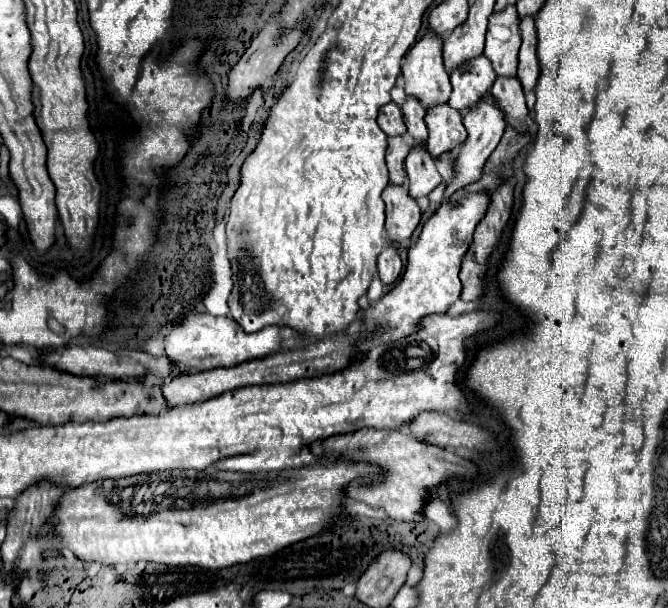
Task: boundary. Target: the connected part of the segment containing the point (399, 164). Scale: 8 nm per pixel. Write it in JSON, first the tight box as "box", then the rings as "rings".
{"box":[386,137,410,183],"rings":[[[388,137],[388,147],[386,147],[386,165],[388,165],[388,177],[390,183],[404,183],[406,181],[406,171],[404,171],[404,159],[408,155],[410,147],[404,143],[402,137]]]}

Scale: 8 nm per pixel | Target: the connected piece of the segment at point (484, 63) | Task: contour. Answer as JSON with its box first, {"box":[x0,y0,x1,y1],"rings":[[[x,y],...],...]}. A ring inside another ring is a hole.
{"box":[450,55,496,111],"rings":[[[480,55],[468,61],[468,65],[460,65],[456,73],[450,73],[452,81],[452,95],[450,95],[450,107],[458,111],[466,111],[474,103],[480,101],[484,93],[490,91],[492,83],[496,79],[496,73],[492,73],[492,65],[488,65],[488,57]]]}

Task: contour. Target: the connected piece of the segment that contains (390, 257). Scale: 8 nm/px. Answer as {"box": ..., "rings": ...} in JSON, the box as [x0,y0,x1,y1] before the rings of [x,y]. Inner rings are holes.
{"box":[378,245,402,285],"rings":[[[388,245],[380,257],[378,257],[378,273],[380,279],[386,285],[392,285],[400,273],[402,273],[402,261],[400,261],[400,249],[396,249],[396,245]]]}

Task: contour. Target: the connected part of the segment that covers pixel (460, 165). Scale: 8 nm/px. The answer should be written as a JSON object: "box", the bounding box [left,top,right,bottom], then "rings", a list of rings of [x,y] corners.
{"box":[444,93,506,197],"rings":[[[488,93],[488,97],[484,97],[484,101],[480,101],[480,105],[476,105],[476,109],[468,109],[468,113],[464,115],[464,127],[468,131],[468,139],[466,139],[462,151],[454,159],[456,173],[448,181],[444,197],[450,197],[456,189],[480,179],[480,173],[482,173],[482,167],[484,167],[486,159],[490,157],[490,153],[494,151],[494,147],[498,145],[498,141],[500,141],[500,137],[504,133],[504,127],[506,127],[504,111],[500,109],[500,105],[496,105],[496,101],[492,101],[492,95]]]}

